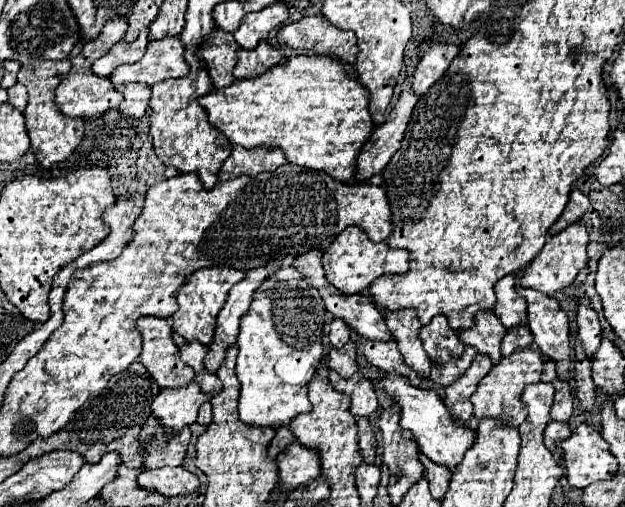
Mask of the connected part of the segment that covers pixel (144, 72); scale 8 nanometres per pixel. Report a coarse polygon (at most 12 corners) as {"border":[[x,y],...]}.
{"border":[[180,37],[150,41],[138,63],[120,65],[114,85],[152,87],[190,69]]}

